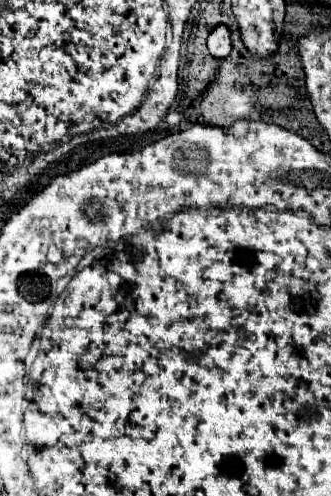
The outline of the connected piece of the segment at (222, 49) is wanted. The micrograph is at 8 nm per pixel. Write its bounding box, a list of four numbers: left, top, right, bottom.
[208,25,232,59]

